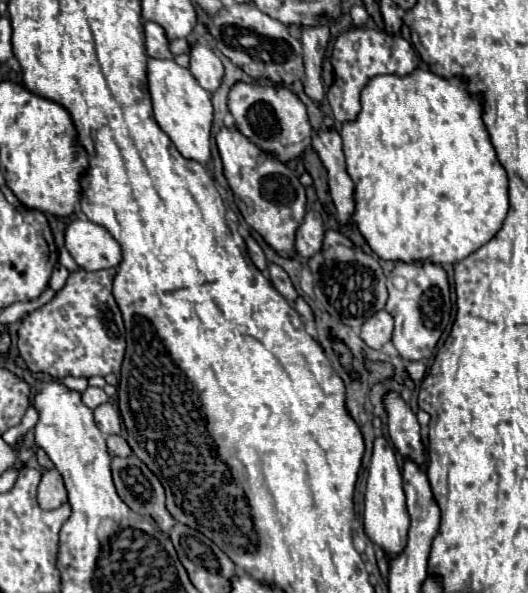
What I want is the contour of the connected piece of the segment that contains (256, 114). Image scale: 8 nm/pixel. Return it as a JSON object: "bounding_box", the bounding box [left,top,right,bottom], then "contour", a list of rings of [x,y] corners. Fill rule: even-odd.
{"bounding_box":[228,83,312,161],"contour":[[[234,83],[228,95],[228,109],[238,129],[260,149],[274,153],[280,161],[298,157],[312,143],[312,127],[308,123],[306,105],[286,87]]]}

